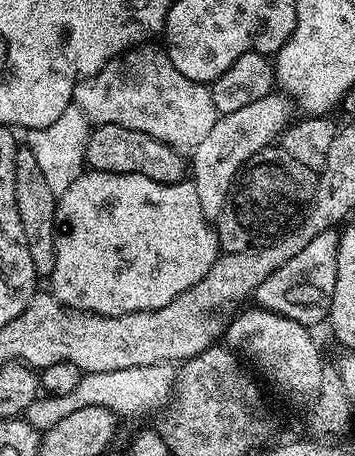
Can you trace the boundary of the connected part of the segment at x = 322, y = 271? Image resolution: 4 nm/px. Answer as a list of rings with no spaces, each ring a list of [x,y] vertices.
[[[332,228],[324,230],[324,234],[316,234],[296,258],[288,258],[280,270],[268,274],[268,278],[260,282],[252,297],[253,303],[284,318],[292,318],[292,322],[300,322],[308,329],[313,329],[321,320],[323,323],[330,315],[332,294],[336,290],[338,237],[339,233]]]

